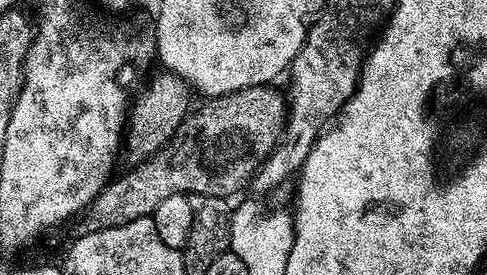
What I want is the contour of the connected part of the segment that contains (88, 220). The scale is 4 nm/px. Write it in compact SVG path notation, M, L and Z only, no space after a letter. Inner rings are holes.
M274 86L245 88L230 92L227 96L216 96L207 99L193 109L183 120L182 125L174 131L174 136L159 152L141 161L135 172L126 172L122 177L111 179L105 188L96 194L94 201L73 217L69 225L71 237L87 236L100 230L108 230L112 226L124 226L141 216L153 217L156 206L164 202L164 198L172 198L172 194L185 196L191 192L204 194L211 198L226 198L233 192L251 183L252 177L262 165L263 160L278 147L282 133L286 127L288 100L274 89Z

